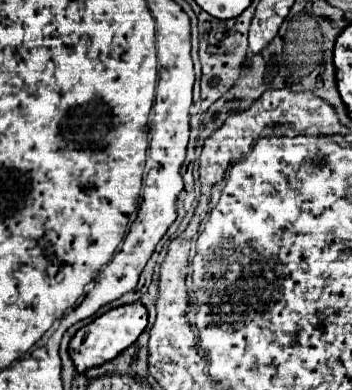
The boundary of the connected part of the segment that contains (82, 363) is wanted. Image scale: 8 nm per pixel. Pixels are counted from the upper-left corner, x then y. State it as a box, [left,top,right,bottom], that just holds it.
[70,303,148,373]

